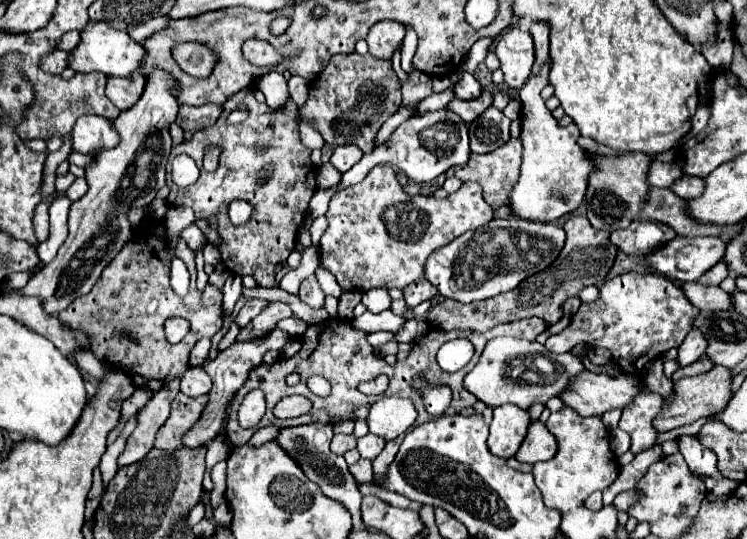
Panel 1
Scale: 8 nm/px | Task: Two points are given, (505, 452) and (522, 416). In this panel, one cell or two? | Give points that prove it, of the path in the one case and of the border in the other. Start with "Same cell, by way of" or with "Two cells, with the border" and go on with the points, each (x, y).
Same cell, by way of (510, 451), (510, 432)

